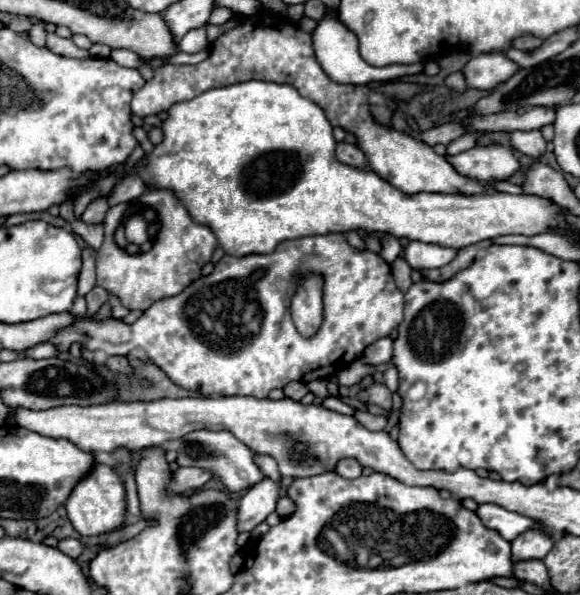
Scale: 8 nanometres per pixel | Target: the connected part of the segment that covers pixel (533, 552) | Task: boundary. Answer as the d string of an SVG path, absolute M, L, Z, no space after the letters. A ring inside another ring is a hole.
M539 525L533 527L525 533L521 533L515 541L511 541L511 549L513 549L513 561L519 559L543 559L551 547L553 547L553 537Z

